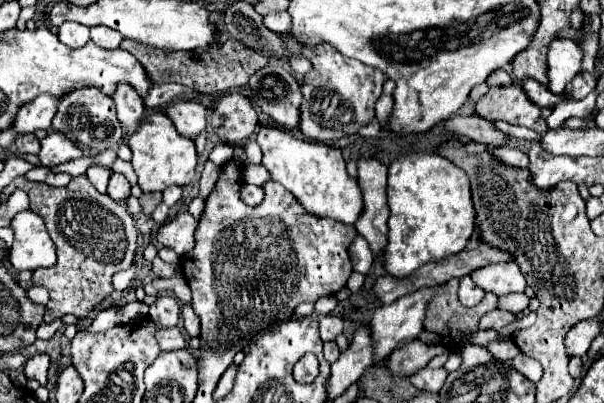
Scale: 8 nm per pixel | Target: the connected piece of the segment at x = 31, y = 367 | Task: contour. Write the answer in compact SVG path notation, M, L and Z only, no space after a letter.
M47 353L35 355L35 357L31 357L31 359L25 363L25 377L37 379L37 381L45 387L45 385L47 385L47 371L49 371L49 365L51 365L51 359L49 359Z

